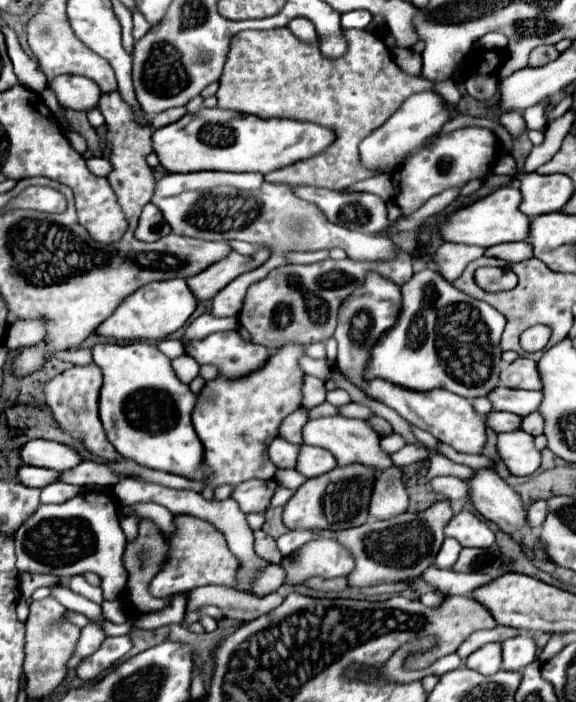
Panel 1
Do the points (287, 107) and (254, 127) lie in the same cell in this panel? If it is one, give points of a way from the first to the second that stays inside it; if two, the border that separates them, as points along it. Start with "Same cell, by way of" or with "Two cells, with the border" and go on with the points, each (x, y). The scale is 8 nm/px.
Two cells, with the border (217, 107), (242, 112), (243, 114), (252, 114), (262, 119), (286, 118), (312, 122), (331, 129), (335, 135)

